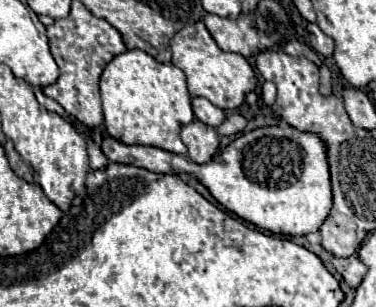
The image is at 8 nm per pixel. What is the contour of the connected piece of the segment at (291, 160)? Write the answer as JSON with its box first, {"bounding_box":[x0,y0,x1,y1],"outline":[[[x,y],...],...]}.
{"bounding_box":[101,125,331,235],"outline":[[[289,125],[261,127],[237,137],[229,147],[213,157],[211,163],[197,165],[187,155],[173,155],[157,147],[123,145],[111,137],[101,139],[101,149],[113,163],[141,167],[153,173],[187,173],[243,221],[275,235],[307,235],[321,227],[331,211],[331,181],[325,143]]]}

